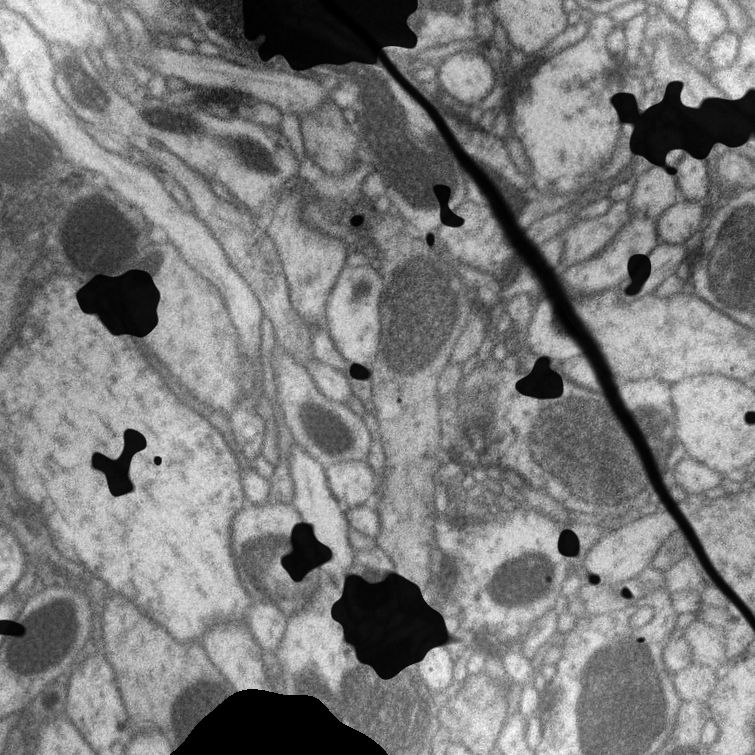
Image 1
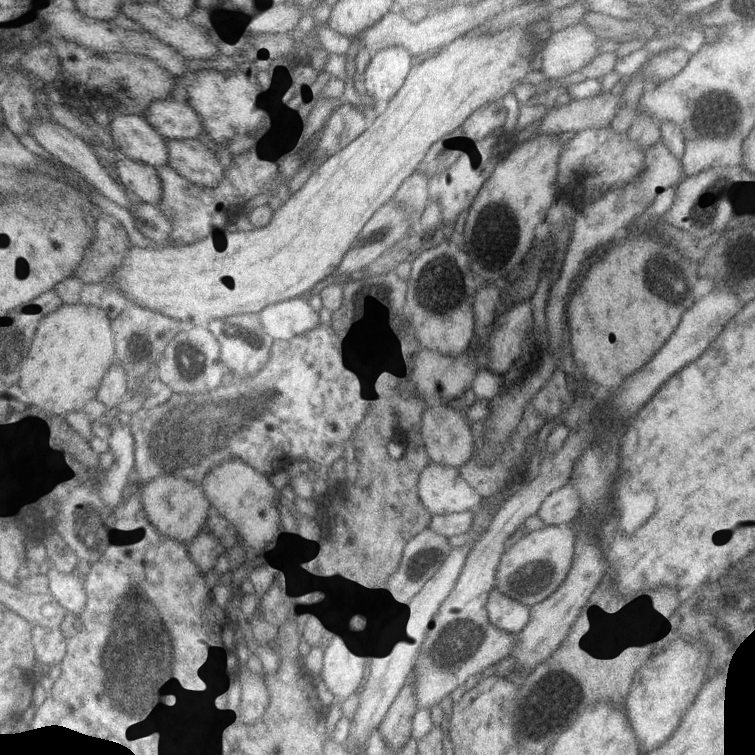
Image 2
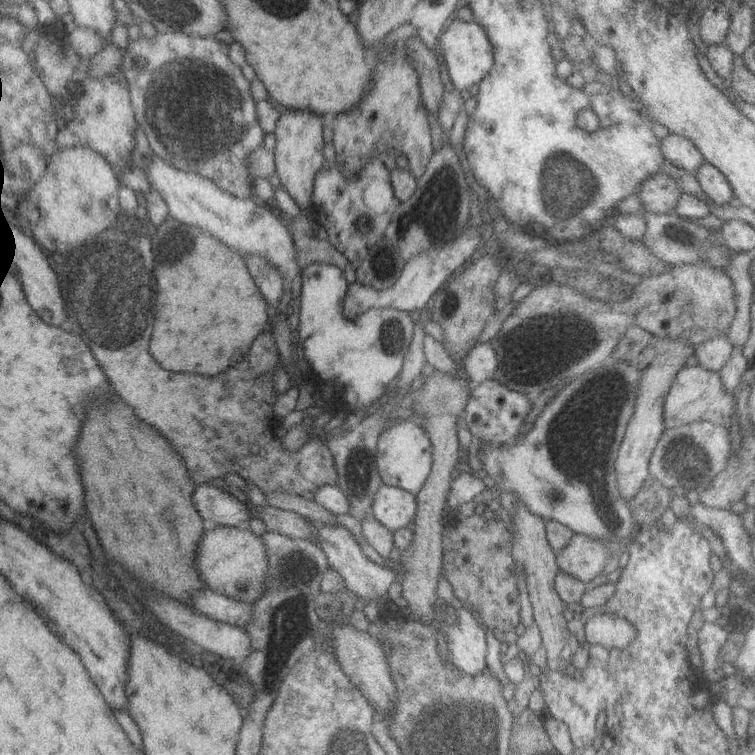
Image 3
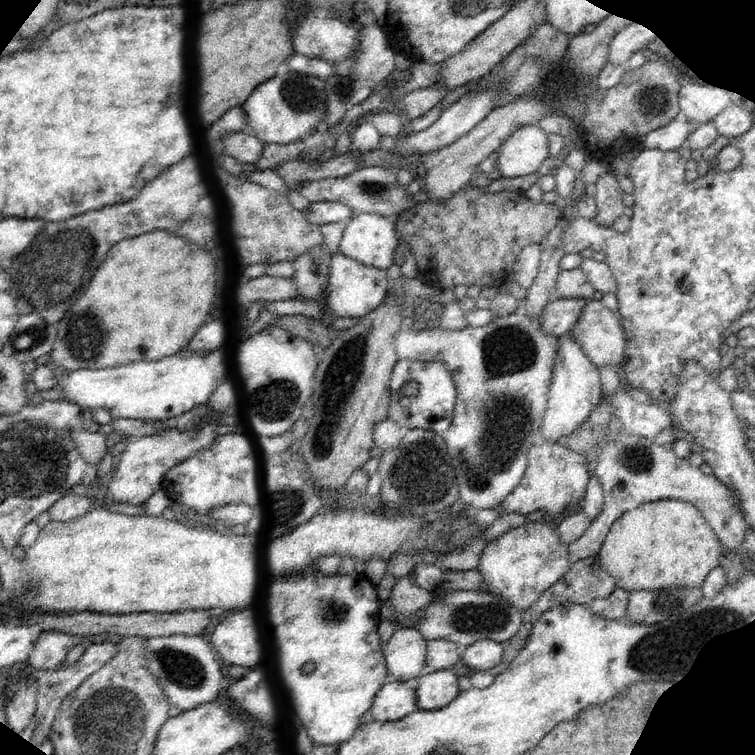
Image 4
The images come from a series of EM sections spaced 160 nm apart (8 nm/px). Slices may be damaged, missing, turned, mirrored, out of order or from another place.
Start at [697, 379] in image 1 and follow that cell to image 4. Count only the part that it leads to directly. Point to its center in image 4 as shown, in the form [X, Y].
[662, 541]

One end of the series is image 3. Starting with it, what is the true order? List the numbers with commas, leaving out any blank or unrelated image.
3, 4, 2, 1

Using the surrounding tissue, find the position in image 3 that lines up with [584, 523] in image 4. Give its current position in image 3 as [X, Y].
[719, 388]

